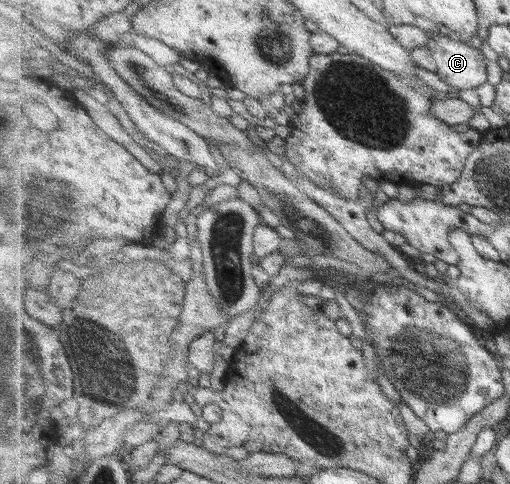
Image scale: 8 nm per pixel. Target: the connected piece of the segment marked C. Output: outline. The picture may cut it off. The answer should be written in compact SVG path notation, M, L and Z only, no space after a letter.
M429 34L427 49L437 66L437 75L447 85L458 90L473 89L488 82L487 60L482 52L463 41L454 41L442 34Z

